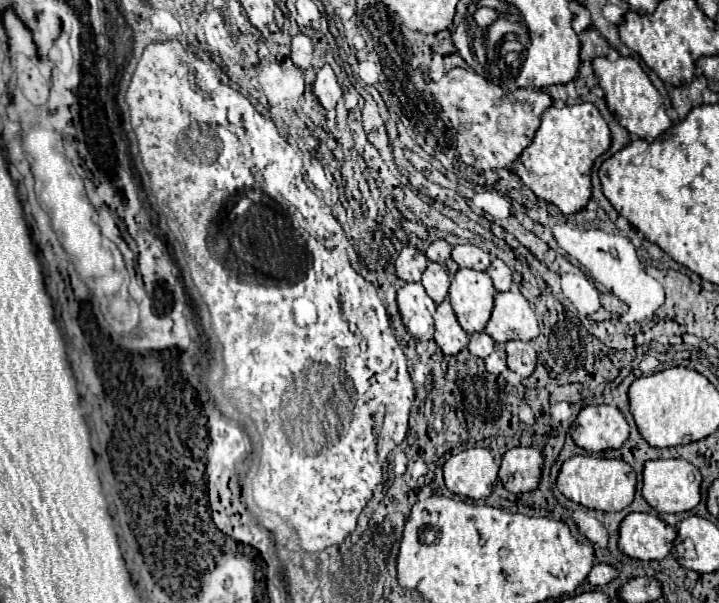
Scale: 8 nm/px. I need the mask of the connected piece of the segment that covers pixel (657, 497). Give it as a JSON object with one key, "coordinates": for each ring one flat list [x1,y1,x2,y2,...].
{"coordinates":[[650,460,644,466,644,480,642,480,642,494,646,502,656,510,656,512,688,512,700,504,700,484,702,484,702,474,700,470,686,462,686,460]]}

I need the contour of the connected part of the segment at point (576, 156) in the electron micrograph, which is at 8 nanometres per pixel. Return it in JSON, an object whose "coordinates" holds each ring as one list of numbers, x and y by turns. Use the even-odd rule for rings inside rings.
{"coordinates":[[594,104,548,108,532,144,514,162,514,172,538,198,558,206,562,214,576,214,586,208,592,196,592,166,610,144,608,124]]}

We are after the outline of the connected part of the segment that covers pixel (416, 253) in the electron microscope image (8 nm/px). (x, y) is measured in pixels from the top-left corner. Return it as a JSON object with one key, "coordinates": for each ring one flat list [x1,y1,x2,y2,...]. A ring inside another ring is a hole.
{"coordinates":[[406,246,406,248,402,248,402,252,398,254,396,274,398,274,398,278,402,278,404,282,420,282,426,266,428,266,426,254,424,254,422,250,414,248,414,246]]}

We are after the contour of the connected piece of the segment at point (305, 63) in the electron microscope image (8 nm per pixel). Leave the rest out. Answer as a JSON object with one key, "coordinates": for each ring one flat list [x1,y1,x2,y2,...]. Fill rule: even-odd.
{"coordinates":[[296,34,292,38,292,52,290,52,292,62,298,68,310,68,312,66,312,40,304,34]]}

